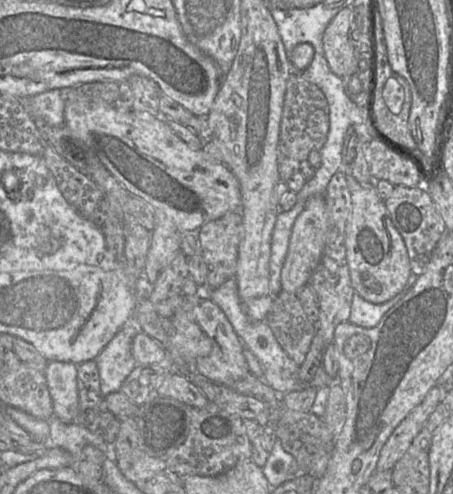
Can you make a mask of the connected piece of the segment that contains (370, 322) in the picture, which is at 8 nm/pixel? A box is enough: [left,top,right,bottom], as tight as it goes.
[348,273,417,328]

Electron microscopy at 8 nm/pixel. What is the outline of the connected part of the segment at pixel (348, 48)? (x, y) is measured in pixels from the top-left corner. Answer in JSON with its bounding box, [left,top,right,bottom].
[323,7,358,78]

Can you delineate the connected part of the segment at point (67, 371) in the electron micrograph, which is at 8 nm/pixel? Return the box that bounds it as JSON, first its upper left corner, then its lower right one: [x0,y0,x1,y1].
[45,361,78,424]

